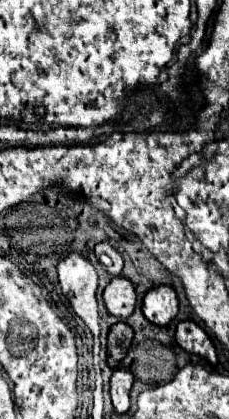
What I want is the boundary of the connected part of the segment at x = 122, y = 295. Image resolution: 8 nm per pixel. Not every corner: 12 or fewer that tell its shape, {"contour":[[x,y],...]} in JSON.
{"contour":[[114,277],[104,289],[110,315],[126,319],[136,305],[134,285]]}

